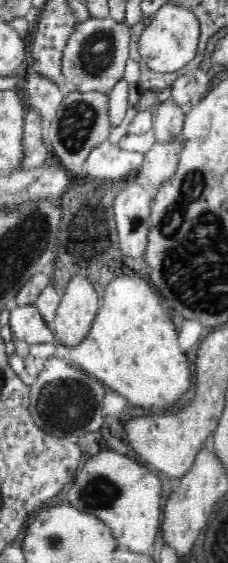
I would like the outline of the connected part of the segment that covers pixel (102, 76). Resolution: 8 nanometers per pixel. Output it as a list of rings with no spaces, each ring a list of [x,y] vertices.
[[[111,16],[77,19],[62,49],[61,74],[65,91],[100,90],[108,93],[124,75],[127,62],[132,59],[130,35],[130,24],[126,21],[117,23]]]

